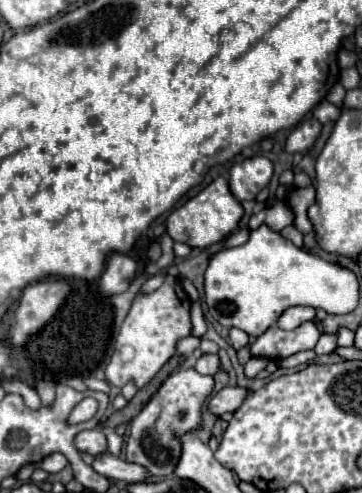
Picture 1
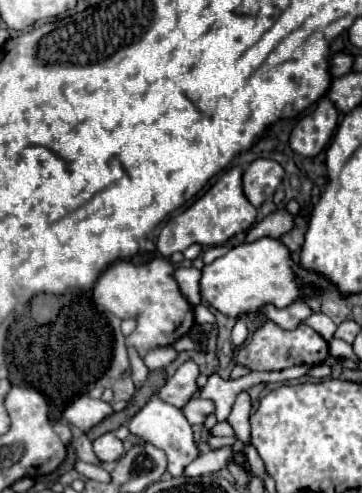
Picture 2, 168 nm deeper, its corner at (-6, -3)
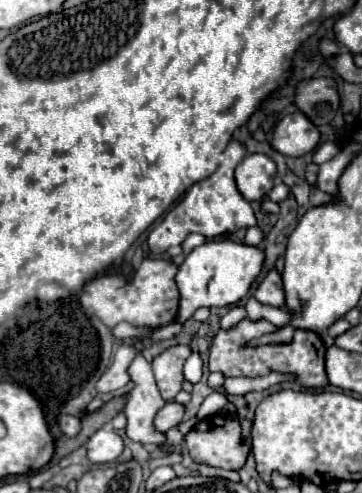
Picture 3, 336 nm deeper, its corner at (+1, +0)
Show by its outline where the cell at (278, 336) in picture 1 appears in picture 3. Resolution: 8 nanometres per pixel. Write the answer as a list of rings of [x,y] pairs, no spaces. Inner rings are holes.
[[[250,319],[240,321],[236,327],[232,329],[220,329],[210,345],[210,371],[220,371],[224,377],[260,377],[260,375],[268,375],[272,371],[276,373],[292,373],[296,377],[296,381],[302,387],[310,387],[310,389],[324,389],[328,385],[328,377],[326,377],[326,367],[324,367],[324,355],[326,355],[326,347],[322,343],[322,339],[312,333],[312,331],[296,331],[294,341],[288,345],[266,345],[266,347],[254,347],[254,349],[246,349],[246,343],[254,337],[260,337],[264,333],[270,333],[270,327],[274,327],[268,321],[256,321],[252,323]]]

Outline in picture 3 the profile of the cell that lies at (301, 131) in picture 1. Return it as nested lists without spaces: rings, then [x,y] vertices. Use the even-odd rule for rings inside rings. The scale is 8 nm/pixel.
[[[300,111],[286,115],[274,129],[272,135],[272,149],[282,153],[282,155],[290,155],[290,157],[302,157],[310,151],[316,149],[320,141],[320,133],[316,127],[312,127],[312,123],[308,119],[304,119],[304,115],[300,115]]]

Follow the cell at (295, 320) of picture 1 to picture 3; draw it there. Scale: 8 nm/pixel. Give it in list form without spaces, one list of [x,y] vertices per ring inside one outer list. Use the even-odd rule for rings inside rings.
[[[276,269],[268,271],[268,275],[258,285],[254,297],[264,305],[272,305],[272,307],[280,307],[280,309],[284,307],[284,291],[282,291],[282,283],[280,283],[280,273]]]

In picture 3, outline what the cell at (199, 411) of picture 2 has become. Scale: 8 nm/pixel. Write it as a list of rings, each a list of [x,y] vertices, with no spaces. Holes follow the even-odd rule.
[[[168,401],[154,417],[154,427],[160,433],[166,433],[168,429],[172,429],[174,425],[178,425],[184,417],[184,405],[176,403],[176,401]]]

